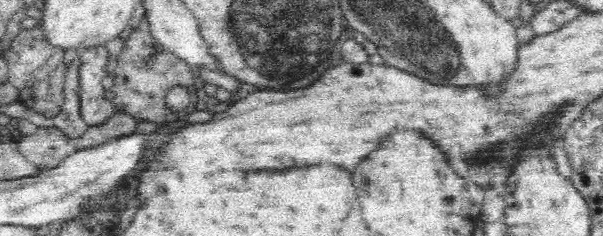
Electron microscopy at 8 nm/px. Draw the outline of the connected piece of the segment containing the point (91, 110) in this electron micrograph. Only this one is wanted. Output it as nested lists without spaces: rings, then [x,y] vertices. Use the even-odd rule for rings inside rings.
[[[104,48],[86,50],[80,54],[78,67],[78,88],[81,102],[81,114],[89,126],[104,123],[114,114],[115,105],[110,103],[103,89],[102,81],[108,67],[108,51]]]

